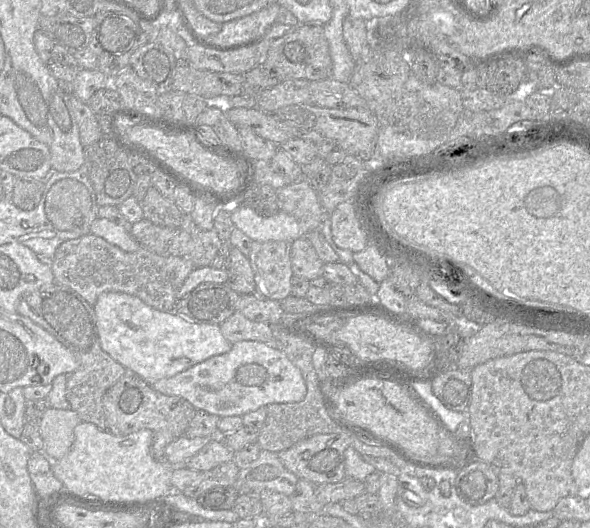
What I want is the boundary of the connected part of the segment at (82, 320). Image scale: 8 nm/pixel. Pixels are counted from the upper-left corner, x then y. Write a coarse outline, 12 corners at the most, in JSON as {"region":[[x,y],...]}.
{"region":[[54,282],[17,313],[74,355],[65,394],[107,430],[102,398],[126,369],[101,348],[93,306]]}

